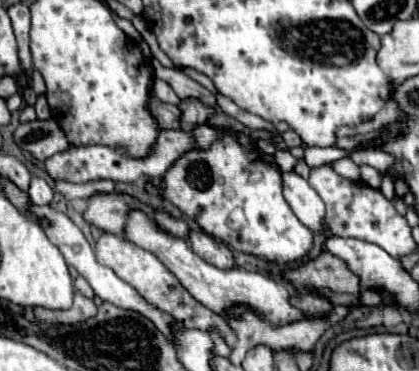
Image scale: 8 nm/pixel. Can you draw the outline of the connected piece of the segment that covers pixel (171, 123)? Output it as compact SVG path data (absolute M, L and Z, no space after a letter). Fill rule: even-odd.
M153 89L149 93L149 111L157 119L157 127L159 129L177 129L179 127L181 111L177 109L177 105L169 105L169 103L159 101L155 97L155 93L153 93Z

